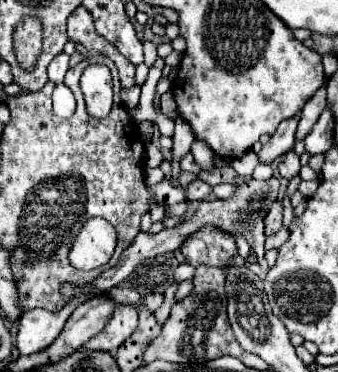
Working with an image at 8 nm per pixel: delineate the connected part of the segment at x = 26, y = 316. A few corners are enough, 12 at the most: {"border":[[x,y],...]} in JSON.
{"border":[[80,294],[60,312],[28,310],[20,316],[20,354],[46,350],[72,310],[96,295]]}

